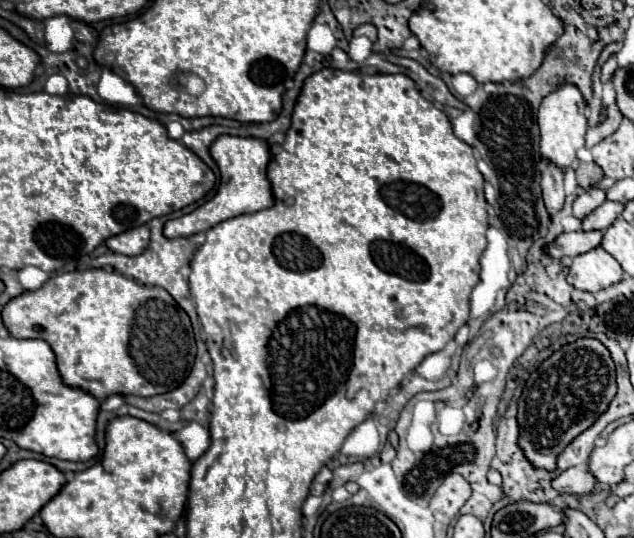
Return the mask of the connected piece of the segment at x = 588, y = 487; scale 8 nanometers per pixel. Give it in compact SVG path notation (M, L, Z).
M570 467L564 473L560 473L554 481L552 487L558 493L570 493L570 495L590 495L596 489L596 479L594 475L590 475L590 471L586 469L578 469L578 467Z

